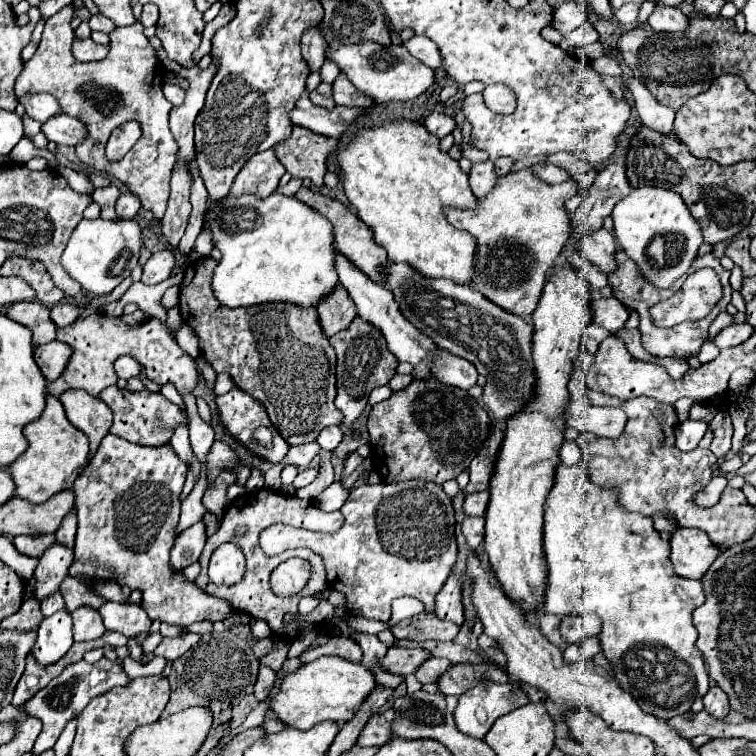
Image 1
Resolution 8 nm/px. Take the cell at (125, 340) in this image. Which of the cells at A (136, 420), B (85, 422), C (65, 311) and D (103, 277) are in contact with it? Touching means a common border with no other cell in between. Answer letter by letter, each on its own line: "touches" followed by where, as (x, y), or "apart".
A: touches (106, 387)
B: touches (79, 388)
C: touches (69, 323)
D: apart

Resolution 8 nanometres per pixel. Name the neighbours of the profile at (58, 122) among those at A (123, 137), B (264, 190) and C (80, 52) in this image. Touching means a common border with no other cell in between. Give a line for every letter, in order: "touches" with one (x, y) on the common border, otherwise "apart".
A: apart
B: apart
C: apart

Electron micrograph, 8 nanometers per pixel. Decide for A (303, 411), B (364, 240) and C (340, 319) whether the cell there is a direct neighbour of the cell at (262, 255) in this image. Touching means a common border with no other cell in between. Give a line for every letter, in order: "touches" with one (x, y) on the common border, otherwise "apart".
A: touches (251, 305)
B: touches (323, 216)
C: touches (328, 296)

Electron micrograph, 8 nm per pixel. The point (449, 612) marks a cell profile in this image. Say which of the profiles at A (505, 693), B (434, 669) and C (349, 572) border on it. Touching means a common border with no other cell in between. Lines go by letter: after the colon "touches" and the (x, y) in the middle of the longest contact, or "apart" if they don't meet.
A: apart
B: apart
C: touches (439, 591)

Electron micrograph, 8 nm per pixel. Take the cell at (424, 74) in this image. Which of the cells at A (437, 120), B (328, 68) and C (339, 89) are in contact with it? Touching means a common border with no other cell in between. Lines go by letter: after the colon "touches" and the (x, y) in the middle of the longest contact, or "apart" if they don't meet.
A: apart
B: touches (334, 63)
C: touches (355, 87)

